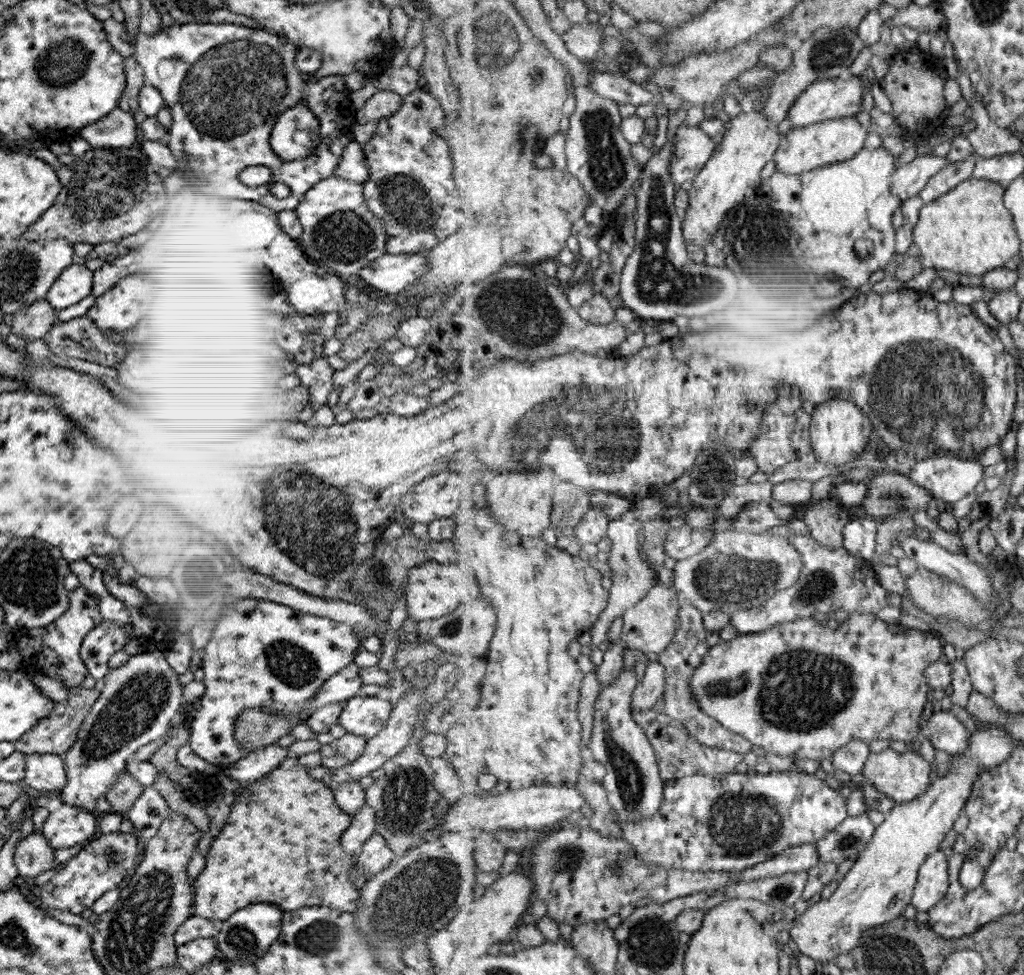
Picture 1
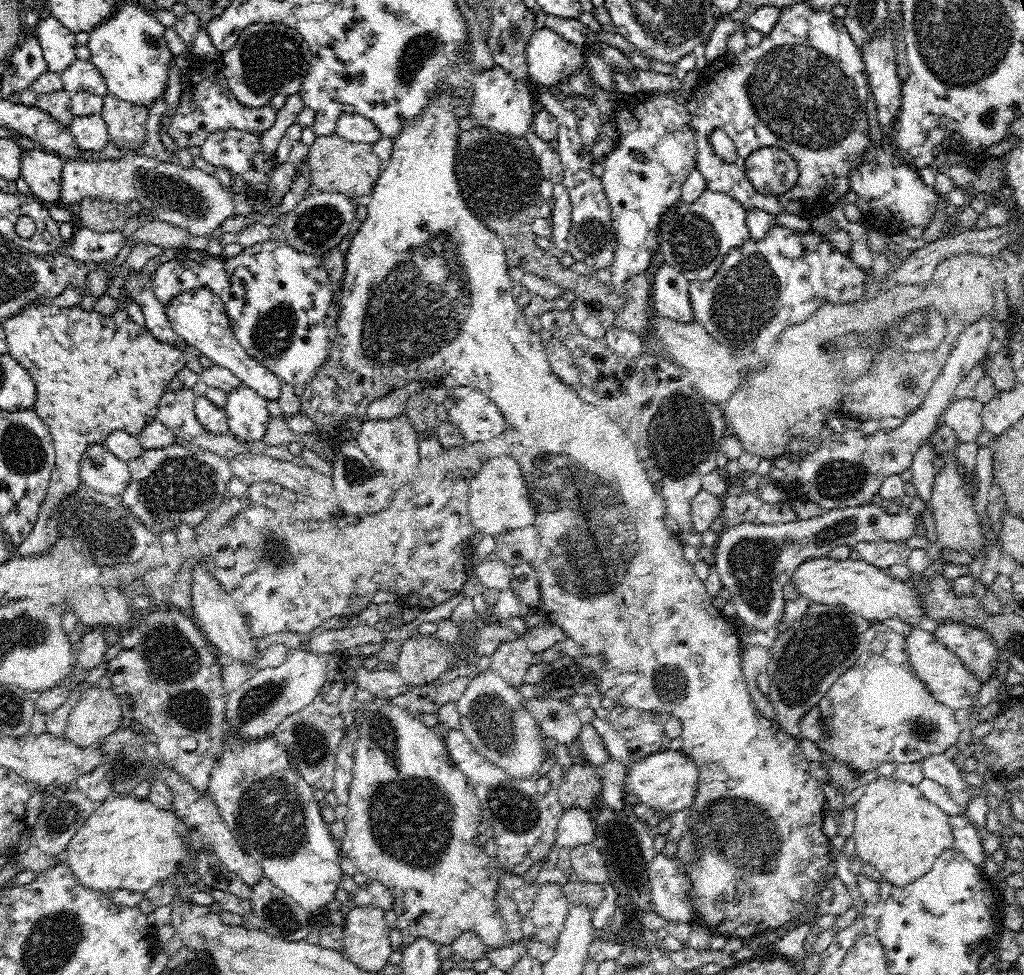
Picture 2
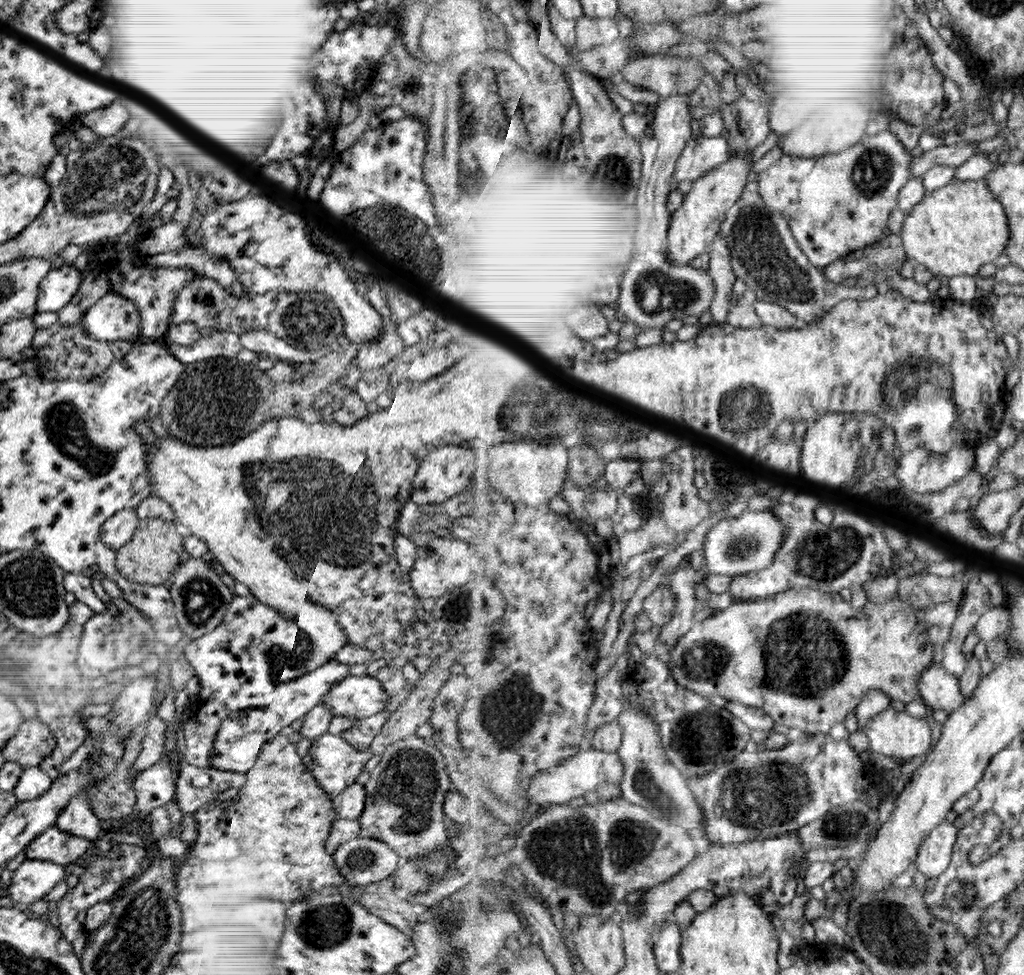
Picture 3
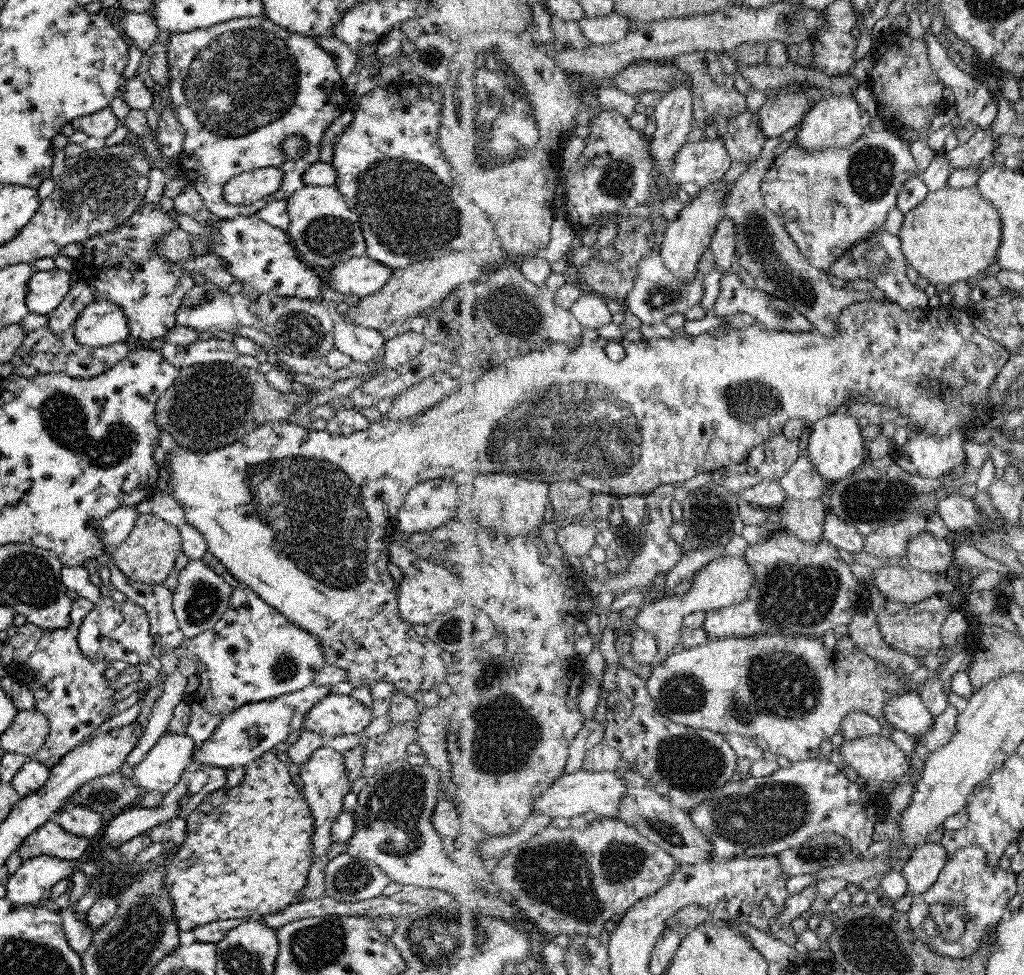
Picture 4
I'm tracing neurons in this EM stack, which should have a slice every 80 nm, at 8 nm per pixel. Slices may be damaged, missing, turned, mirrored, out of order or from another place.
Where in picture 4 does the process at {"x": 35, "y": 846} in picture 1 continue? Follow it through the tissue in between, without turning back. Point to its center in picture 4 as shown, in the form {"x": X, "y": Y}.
{"x": 30, "y": 884}

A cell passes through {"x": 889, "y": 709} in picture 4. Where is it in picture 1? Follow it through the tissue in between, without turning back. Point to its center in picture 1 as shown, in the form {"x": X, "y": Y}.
{"x": 946, "y": 732}

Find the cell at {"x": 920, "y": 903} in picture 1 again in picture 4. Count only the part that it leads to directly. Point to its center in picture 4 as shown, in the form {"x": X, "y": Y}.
{"x": 925, "y": 866}

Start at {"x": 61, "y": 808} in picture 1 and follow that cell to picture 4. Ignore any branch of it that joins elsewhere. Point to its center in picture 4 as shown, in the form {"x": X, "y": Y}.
{"x": 50, "y": 839}

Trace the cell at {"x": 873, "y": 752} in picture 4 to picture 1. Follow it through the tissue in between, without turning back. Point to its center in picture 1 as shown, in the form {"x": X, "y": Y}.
{"x": 906, "y": 777}

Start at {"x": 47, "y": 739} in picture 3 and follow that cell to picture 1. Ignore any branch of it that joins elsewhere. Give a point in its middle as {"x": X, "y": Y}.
{"x": 54, "y": 735}

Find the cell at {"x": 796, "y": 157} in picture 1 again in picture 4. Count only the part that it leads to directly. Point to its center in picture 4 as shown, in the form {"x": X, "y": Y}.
{"x": 839, "y": 121}

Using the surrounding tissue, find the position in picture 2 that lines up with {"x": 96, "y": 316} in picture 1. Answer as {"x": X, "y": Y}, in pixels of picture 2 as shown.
{"x": 541, "y": 38}

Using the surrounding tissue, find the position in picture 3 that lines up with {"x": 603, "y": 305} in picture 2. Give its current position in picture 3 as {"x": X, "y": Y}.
{"x": 377, "y": 329}

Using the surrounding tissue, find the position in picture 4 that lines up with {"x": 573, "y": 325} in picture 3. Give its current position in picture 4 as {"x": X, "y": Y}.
{"x": 580, "y": 315}

